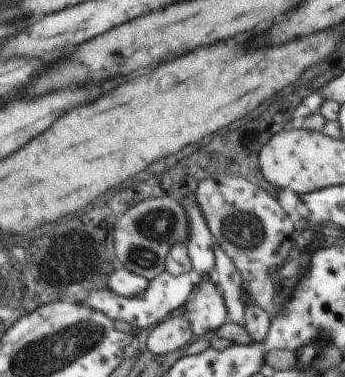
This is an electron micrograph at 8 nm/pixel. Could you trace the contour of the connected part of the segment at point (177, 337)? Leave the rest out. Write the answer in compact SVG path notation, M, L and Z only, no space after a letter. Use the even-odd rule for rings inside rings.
M173 313L157 323L148 333L147 350L154 355L163 355L180 347L186 347L189 334L191 334L191 329L184 314Z

